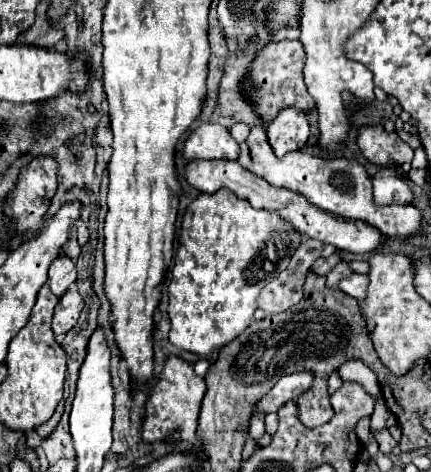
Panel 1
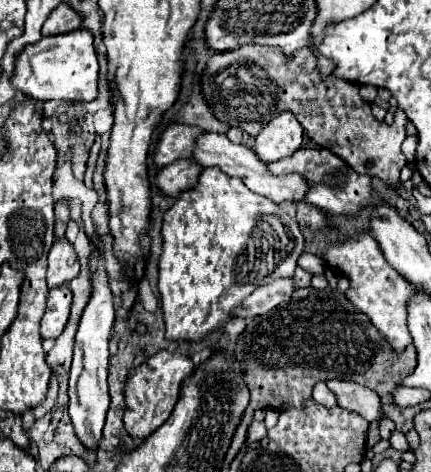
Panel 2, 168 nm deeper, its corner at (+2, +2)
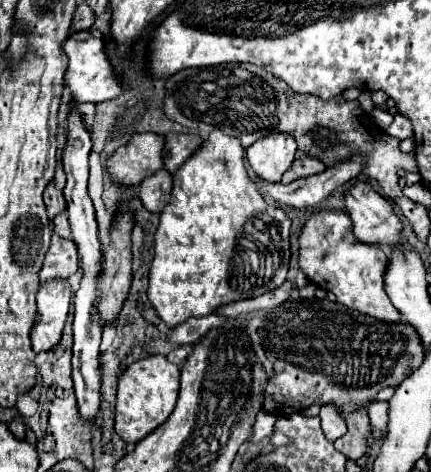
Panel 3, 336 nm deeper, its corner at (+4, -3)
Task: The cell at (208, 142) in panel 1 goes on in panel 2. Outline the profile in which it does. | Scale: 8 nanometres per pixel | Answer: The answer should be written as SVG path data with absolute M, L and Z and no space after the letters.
M172 124L166 128L166 132L160 138L158 150L154 154L156 166L166 166L172 164L174 160L180 158L190 158L196 148L196 138L206 134L198 126L188 126L188 124Z

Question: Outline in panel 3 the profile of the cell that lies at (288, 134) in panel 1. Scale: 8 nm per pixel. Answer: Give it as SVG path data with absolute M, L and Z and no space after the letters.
M272 133L252 143L246 149L246 159L256 177L276 183L282 179L284 171L292 165L296 153L296 141L286 133Z

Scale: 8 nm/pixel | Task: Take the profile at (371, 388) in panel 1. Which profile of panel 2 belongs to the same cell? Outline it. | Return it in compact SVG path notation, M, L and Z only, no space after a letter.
M328 380L326 384L336 394L338 406L358 412L368 422L380 420L380 396L374 394L374 390L348 380Z

